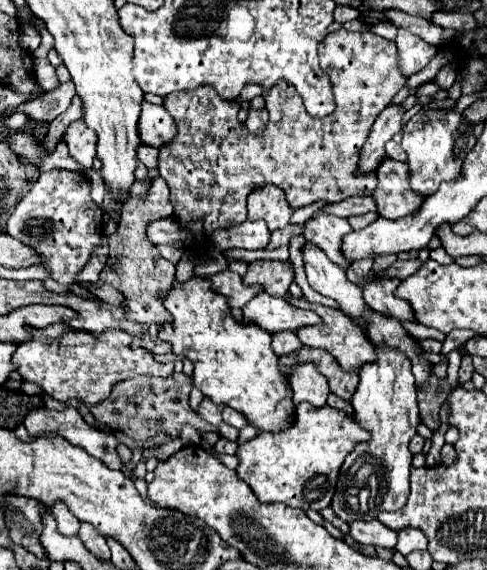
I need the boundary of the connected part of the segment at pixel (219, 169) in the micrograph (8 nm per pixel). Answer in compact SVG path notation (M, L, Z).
M338 30L328 34L320 42L318 52L322 70L330 76L336 96L336 110L322 120L312 118L306 112L300 94L292 90L292 86L286 82L276 82L266 96L270 120L262 134L248 132L236 116L241 108L240 104L236 100L226 102L224 98L218 98L212 86L200 86L182 94L168 94L164 98L164 108L176 122L176 138L160 148L158 168L160 176L170 188L174 216L180 222L204 220L206 234L212 234L218 228L228 228L232 224L242 224L246 220L248 194L256 188L266 186L270 182L268 178L276 178L276 186L286 192L286 200L294 210L308 206L316 200L326 200L334 204L350 196L370 196L376 190L376 170L370 174L360 174L358 158L376 116L392 102L398 90L406 86L406 76L398 70L398 50L394 42L374 36L370 32Z

